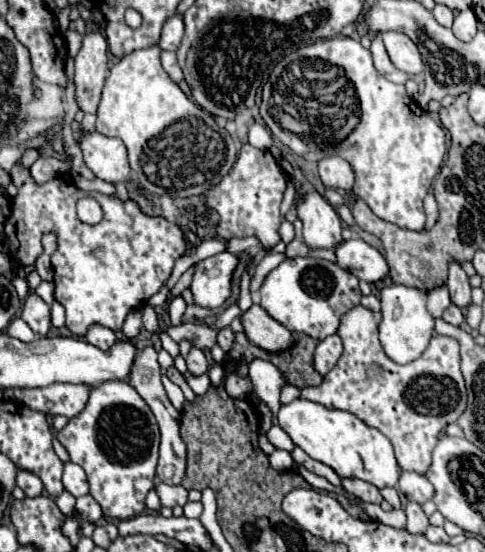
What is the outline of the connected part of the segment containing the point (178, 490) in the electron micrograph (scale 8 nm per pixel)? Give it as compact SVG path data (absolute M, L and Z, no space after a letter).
M159 482L155 486L159 498L161 498L161 506L183 506L187 502L187 490L183 486L175 486L175 484L165 484L165 482Z

